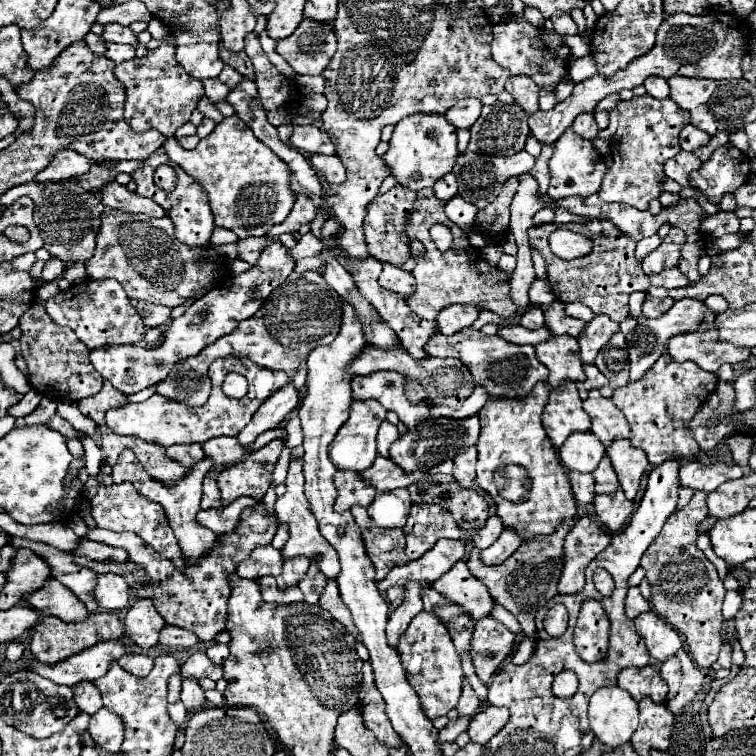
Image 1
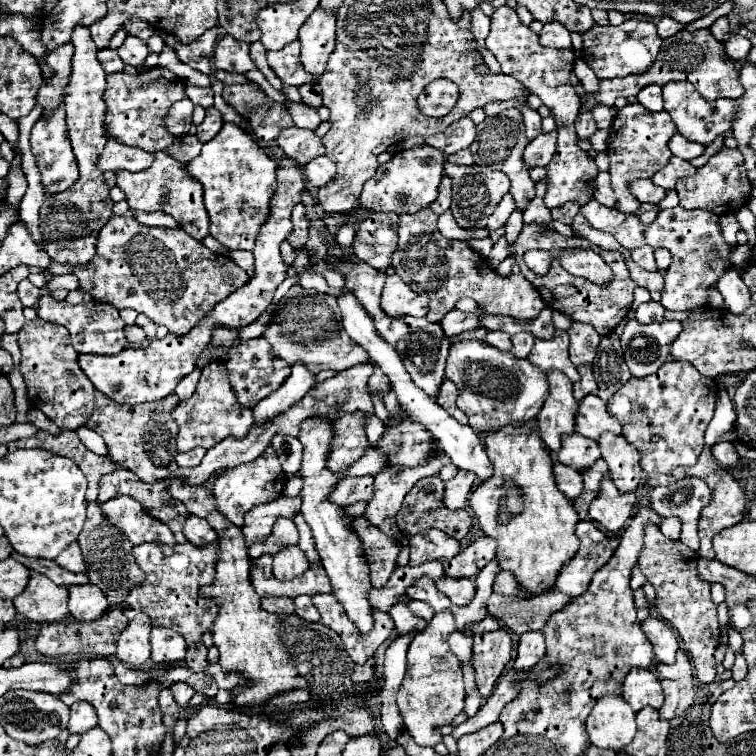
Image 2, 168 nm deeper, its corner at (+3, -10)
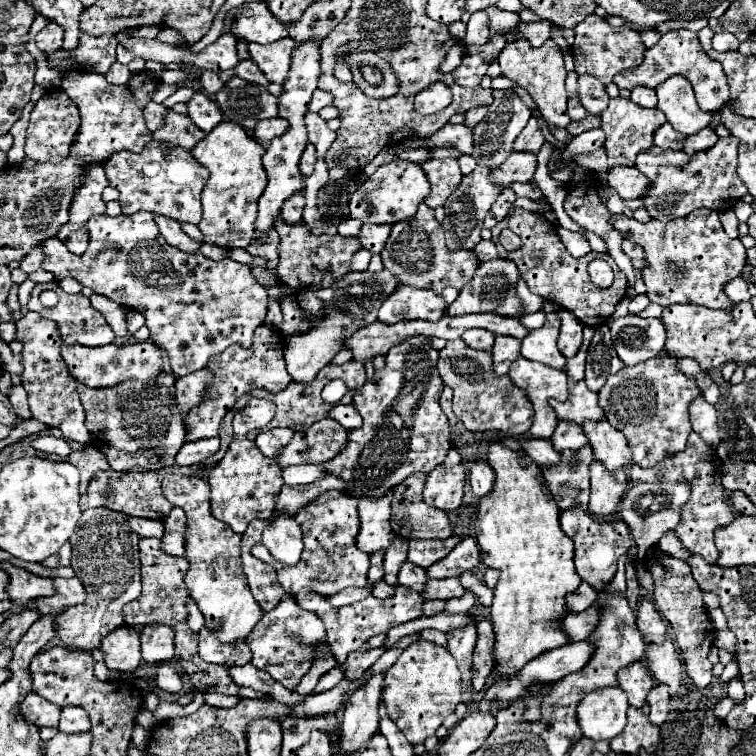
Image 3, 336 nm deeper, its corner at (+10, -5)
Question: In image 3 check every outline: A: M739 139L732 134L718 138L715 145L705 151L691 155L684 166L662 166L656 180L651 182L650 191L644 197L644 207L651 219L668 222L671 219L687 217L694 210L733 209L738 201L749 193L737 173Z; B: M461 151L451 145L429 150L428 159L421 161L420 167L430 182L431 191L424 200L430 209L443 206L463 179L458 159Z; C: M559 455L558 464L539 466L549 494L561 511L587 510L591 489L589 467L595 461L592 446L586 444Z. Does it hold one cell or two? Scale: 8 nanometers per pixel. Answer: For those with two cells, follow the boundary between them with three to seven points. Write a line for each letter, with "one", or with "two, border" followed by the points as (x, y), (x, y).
A: one
B: one
C: one

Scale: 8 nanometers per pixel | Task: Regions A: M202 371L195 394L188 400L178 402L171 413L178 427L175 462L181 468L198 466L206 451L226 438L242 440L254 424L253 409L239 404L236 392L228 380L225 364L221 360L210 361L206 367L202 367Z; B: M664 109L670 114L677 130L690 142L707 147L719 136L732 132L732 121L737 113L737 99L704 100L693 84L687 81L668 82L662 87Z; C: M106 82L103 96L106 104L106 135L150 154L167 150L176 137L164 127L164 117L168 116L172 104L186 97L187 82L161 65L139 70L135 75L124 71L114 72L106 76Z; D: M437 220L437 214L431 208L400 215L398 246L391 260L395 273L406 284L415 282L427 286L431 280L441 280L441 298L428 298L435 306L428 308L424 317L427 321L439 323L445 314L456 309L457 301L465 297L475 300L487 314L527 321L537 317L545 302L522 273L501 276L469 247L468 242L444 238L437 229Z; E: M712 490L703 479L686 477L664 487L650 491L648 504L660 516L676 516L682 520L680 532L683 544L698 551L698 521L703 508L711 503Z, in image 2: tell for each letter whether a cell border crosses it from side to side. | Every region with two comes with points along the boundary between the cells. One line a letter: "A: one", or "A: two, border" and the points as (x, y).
A: two, border (205, 451), (199, 446), (177, 453)
B: one
C: one
D: one
E: one

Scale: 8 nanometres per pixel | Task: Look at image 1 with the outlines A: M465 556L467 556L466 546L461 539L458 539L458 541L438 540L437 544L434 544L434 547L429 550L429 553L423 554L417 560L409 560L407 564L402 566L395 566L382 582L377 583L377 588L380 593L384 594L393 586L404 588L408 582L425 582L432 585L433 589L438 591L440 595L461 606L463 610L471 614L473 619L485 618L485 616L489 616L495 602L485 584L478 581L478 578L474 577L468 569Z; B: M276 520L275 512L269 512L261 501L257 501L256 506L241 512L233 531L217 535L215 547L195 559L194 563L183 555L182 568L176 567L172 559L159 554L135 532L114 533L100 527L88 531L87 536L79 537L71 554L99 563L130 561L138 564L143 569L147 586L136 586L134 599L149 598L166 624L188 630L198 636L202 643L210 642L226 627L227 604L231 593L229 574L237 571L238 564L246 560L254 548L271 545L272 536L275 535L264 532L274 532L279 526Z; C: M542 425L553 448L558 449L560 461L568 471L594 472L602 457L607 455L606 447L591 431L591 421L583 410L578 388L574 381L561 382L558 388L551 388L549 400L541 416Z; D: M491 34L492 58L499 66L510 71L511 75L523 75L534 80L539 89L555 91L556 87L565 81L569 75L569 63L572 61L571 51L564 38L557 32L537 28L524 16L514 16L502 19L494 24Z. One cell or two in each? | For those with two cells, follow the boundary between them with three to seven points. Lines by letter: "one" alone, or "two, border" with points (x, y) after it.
A: two, border (464, 559), (456, 561), (430, 584)
B: two, border (86, 537), (114, 547), (121, 547), (126, 552), (127, 560)
C: two, border (590, 431), (575, 430), (561, 444), (559, 449)
D: one

